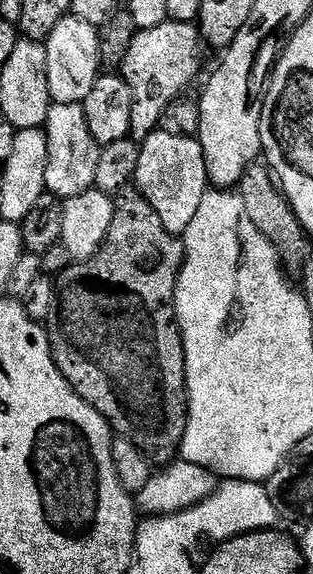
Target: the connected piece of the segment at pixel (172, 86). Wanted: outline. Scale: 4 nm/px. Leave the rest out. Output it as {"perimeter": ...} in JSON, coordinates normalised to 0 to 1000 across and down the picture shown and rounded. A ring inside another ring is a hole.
{"perimeter":[[[540,35],[505,42],[505,49],[435,54],[428,70],[415,70],[403,105],[377,124],[403,139],[422,169],[409,232],[425,242],[476,240],[502,226],[530,181],[578,169],[597,159],[588,155],[636,132],[652,115],[652,87],[658,75],[639,64],[639,47],[610,38]]]}

